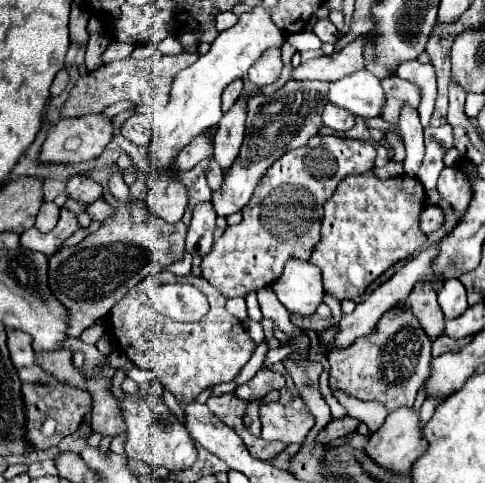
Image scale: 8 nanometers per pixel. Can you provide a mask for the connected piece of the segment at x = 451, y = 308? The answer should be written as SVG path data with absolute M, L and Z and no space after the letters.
M458 280L442 282L438 288L438 304L440 304L446 320L460 316L468 308L464 286Z

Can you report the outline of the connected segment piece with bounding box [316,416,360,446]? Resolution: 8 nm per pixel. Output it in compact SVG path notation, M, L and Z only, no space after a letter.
M344 416L344 418L338 418L338 420L332 420L328 426L324 426L322 430L320 430L320 434L318 434L318 442L320 444L330 444L332 440L336 440L336 438L342 438L342 436L346 436L348 432L354 432L356 428L358 428L358 424L360 424L360 420L356 420L356 418L352 418L352 416Z

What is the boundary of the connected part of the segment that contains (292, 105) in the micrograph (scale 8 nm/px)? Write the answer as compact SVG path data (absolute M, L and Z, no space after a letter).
M288 80L280 90L276 90L270 96L252 96L248 100L248 118L246 118L246 138L240 150L240 158L234 162L234 166L224 174L224 186L220 192L214 192L212 204L218 216L230 216L234 212L240 212L246 202L250 200L258 180L262 174L272 166L274 160L278 160L284 152L294 150L298 146L304 146L310 136L318 134L322 120L320 112L324 108L328 82L316 82L316 80Z

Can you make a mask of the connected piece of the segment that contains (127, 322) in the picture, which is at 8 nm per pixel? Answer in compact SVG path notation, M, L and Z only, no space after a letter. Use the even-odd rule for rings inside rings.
M168 270L160 274L152 274L132 292L120 300L108 314L110 322L110 332L114 340L118 342L118 348L142 370L154 372L156 380L174 394L174 398L180 404L194 402L194 398L204 392L208 386L218 384L218 382L232 382L234 376L240 372L240 368L250 360L252 352L256 350L254 340L244 332L236 330L232 334L224 332L224 326L242 326L234 316L224 312L226 298L208 284L208 280L198 278L198 288L208 296L210 302L210 312L196 324L172 324L172 326L162 326L160 330L148 330L148 290L152 292L152 286L160 286L164 282L178 282L180 278L188 276L176 276ZM192 352L192 356L190 356Z

